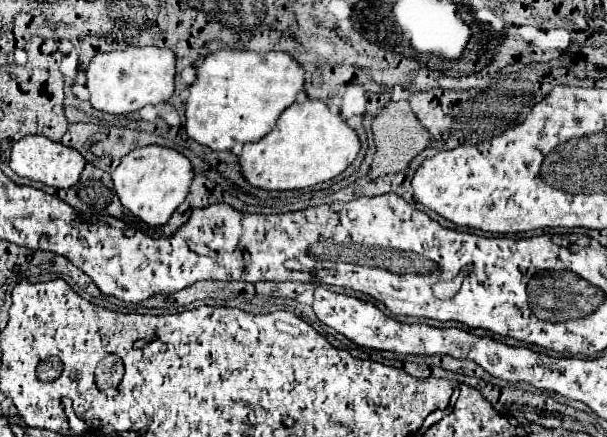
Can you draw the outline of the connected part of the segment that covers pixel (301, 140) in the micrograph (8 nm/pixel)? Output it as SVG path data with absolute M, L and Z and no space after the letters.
M306 100L288 106L278 122L262 140L244 144L238 162L240 172L250 186L262 190L302 190L326 182L344 172L356 158L360 142L356 132L342 120L340 114L330 112L320 100Z

